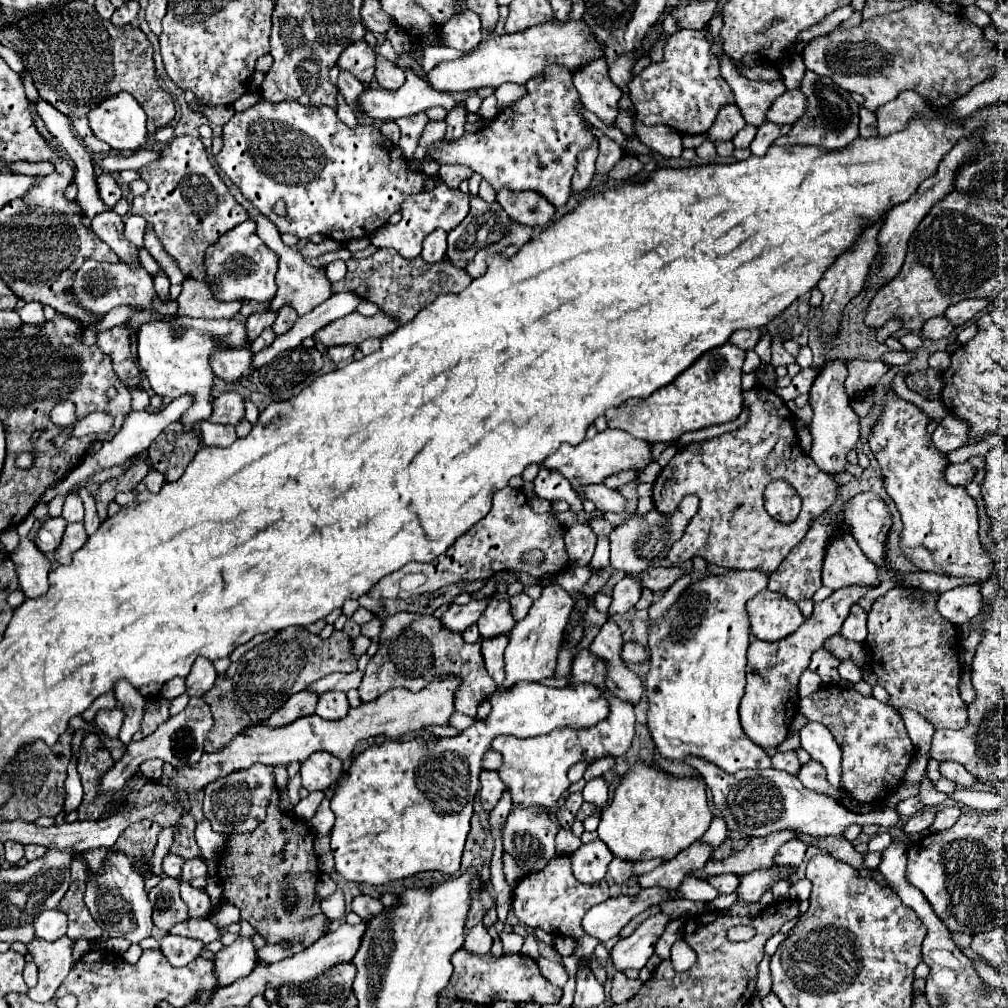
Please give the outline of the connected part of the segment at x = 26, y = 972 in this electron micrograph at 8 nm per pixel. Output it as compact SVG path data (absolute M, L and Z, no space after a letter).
M27 962L27 966L25 966L23 970L23 978L29 988L32 988L37 984L38 968L36 964L33 964L33 962Z

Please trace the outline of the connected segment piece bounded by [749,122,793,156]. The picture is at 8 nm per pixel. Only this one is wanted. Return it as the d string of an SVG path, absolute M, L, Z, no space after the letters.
M765 122L759 130L757 130L757 136L755 140L751 142L751 154L755 156L761 156L767 152L767 148L779 138L779 136L785 136L791 132L791 124L775 124L775 122Z

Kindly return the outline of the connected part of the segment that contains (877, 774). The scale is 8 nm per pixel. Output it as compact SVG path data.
M823 686L815 694L799 700L799 712L821 722L835 736L843 750L843 786L859 802L881 802L891 794L905 776L915 756L915 746L905 730L905 722L897 710L879 702L875 696L863 696L857 690L841 686Z

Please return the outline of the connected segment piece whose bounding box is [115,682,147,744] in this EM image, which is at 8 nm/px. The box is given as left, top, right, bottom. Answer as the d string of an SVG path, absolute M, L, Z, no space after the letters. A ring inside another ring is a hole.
M117 682L115 698L123 702L123 712L125 712L125 722L119 734L119 740L123 744L131 742L131 736L141 730L141 720L145 714L145 696L141 696L139 690L129 686L127 682Z

